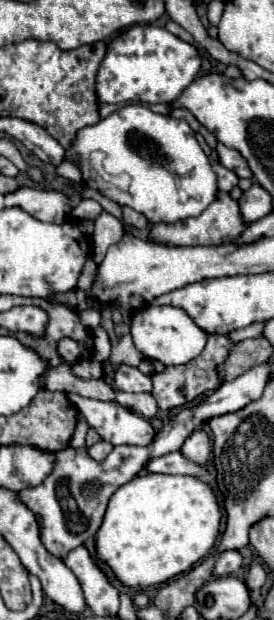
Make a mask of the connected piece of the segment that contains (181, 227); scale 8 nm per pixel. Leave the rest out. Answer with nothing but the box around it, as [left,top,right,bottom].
[150,193,246,247]

